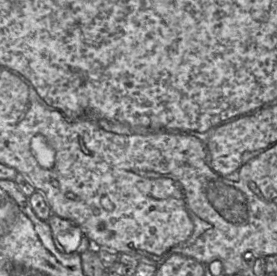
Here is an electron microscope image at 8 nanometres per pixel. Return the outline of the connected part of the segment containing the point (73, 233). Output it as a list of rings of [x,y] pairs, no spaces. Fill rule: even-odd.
[[[52,214],[46,221],[52,231],[54,245],[62,254],[82,254],[93,247],[92,242],[73,222]]]

